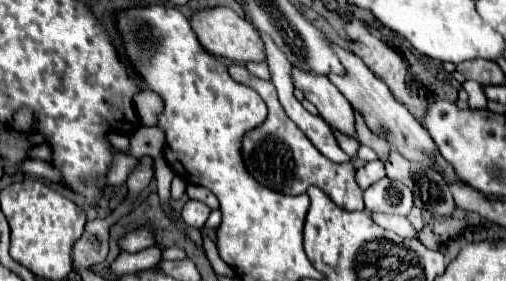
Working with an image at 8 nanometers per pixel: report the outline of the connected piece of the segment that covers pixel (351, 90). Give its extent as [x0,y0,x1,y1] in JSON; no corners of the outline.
[329,46,437,164]

